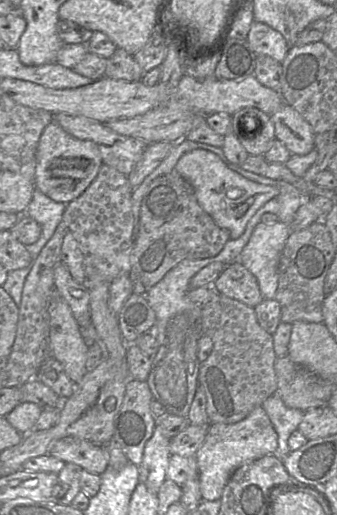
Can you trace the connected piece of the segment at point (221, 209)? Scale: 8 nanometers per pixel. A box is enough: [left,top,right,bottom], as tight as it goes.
[175,150,280,239]

